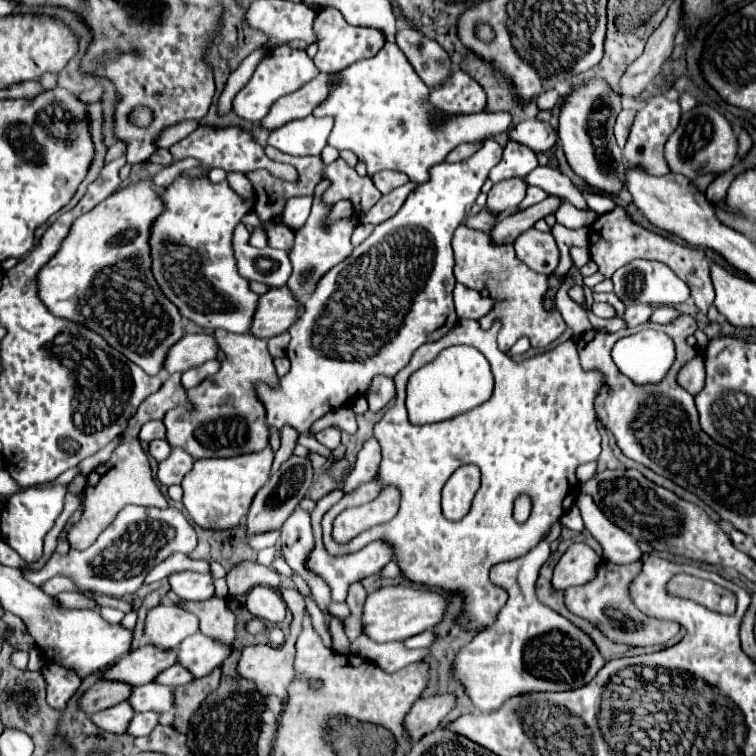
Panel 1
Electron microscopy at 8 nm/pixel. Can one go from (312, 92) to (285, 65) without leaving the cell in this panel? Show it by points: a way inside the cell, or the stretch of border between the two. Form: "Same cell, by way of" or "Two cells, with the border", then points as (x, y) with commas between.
Two cells, with the border (259, 122), (267, 115), (268, 108), (271, 108), (271, 105), (277, 99), (283, 98), (293, 91), (298, 91), (303, 85), (315, 79), (320, 72)

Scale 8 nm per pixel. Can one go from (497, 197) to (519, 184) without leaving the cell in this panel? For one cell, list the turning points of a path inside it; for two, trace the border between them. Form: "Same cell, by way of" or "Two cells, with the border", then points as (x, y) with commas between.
Same cell, by way of (506, 197)

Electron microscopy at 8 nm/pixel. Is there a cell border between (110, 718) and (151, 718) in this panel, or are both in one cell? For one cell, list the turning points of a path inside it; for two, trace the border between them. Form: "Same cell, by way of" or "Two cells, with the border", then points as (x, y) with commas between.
Two cells, with the border (126, 732), (128, 724), (131, 722), (131, 719), (136, 715), (136, 713)

